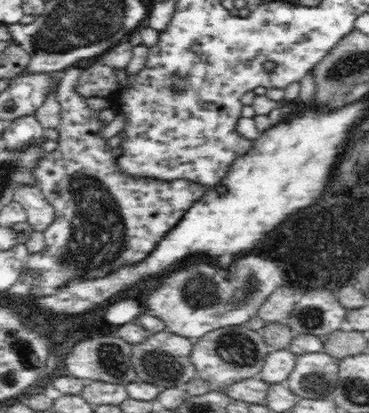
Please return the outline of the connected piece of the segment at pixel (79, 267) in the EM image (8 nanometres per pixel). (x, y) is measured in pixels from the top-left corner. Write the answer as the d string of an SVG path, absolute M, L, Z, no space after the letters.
M77 66L64 69L63 72L60 84L56 86L57 102L61 106L60 124L55 128L58 133L57 146L46 152L37 166L32 168L36 186L54 207L54 220L42 230L44 249L29 253L16 284L8 288L10 298L22 298L33 288L57 291L73 278L80 280L86 276L108 276L108 272L112 272L112 268L120 268L120 264L138 264L180 222L187 210L204 196L204 192L209 190L189 180L161 181L124 175L119 170L120 150L112 148L112 140L96 135L100 128L108 126L102 124L102 120L98 118L100 108L92 108L92 96L82 96L74 92L82 69Z

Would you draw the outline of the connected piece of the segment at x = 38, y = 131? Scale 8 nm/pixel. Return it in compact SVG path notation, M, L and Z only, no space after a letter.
M34 115L14 119L3 132L5 150L20 152L20 150L30 148L42 137L42 128L43 126L38 123L38 119Z

